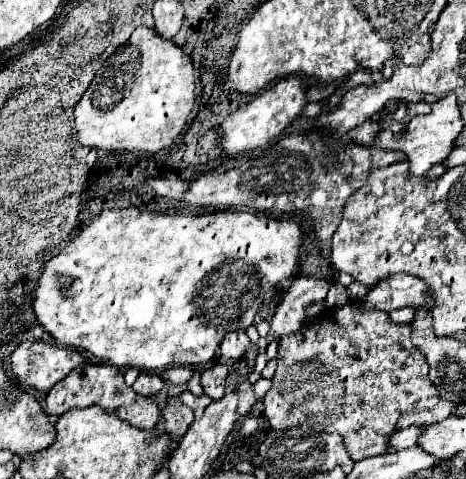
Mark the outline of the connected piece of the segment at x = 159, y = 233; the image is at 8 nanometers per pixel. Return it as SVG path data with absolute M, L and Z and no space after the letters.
M134 207L102 211L86 227L82 227L80 233L56 257L46 261L36 281L36 287L32 291L32 313L38 319L38 323L60 345L88 351L102 363L108 363L114 367L132 367L142 373L152 373L164 367L168 369L170 365L182 365L182 367L204 365L214 357L214 351L218 349L224 333L232 329L246 329L252 325L252 319L264 299L264 293L268 293L270 287L276 287L284 279L294 277L298 269L300 245L302 245L302 231L296 221L272 219L268 215L242 213L242 211L240 213L238 211L236 213L206 213L206 215L162 215L162 213L142 213Z

